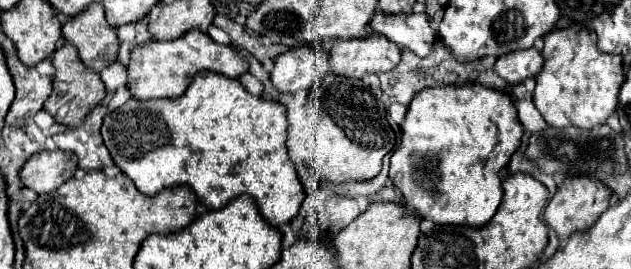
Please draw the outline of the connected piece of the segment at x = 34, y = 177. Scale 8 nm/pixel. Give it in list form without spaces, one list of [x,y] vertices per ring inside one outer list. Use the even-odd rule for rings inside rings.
[[[37,152],[23,164],[21,182],[37,194],[49,194],[67,182],[77,170],[77,156],[73,152]]]

